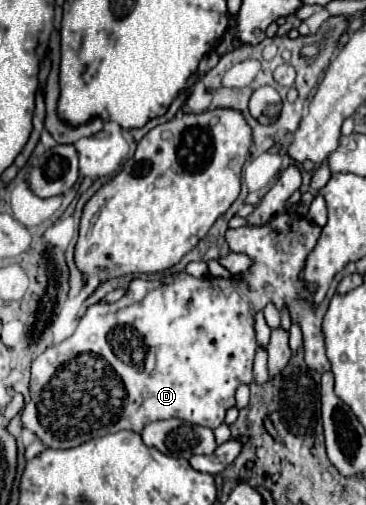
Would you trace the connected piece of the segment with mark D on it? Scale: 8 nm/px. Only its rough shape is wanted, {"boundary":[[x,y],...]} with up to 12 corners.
{"boundary":[[321,228],[227,230],[231,280],[135,278],[31,364],[23,428],[75,448],[167,418],[215,430],[253,382],[253,316],[301,324]]}

